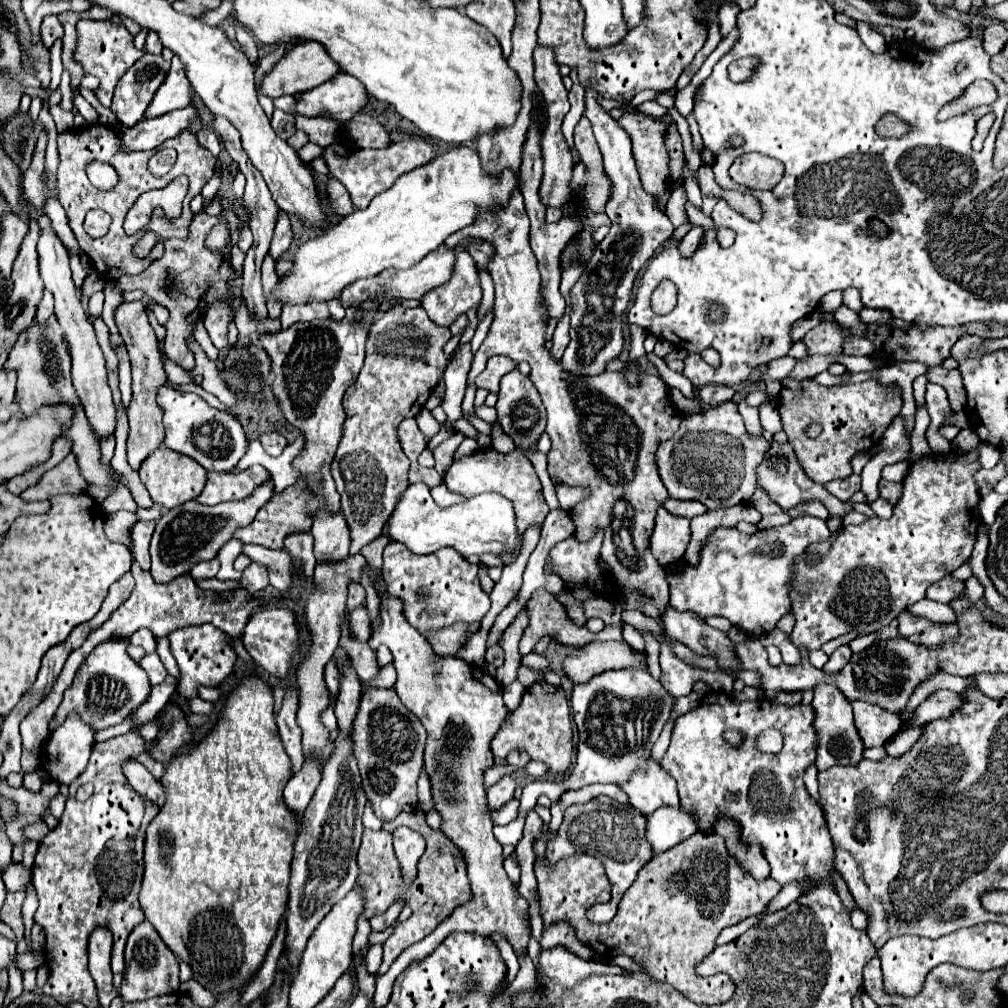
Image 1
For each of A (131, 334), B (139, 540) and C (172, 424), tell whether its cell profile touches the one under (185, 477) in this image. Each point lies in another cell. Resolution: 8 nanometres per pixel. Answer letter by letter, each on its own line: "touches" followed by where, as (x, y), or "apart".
A: touches (148, 456)
B: touches (180, 505)
C: touches (187, 456)

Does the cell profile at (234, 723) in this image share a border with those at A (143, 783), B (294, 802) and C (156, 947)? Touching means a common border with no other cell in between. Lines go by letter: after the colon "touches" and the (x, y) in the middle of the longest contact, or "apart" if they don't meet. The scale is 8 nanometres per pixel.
A: touches (164, 792)
B: touches (285, 803)
C: touches (162, 940)

